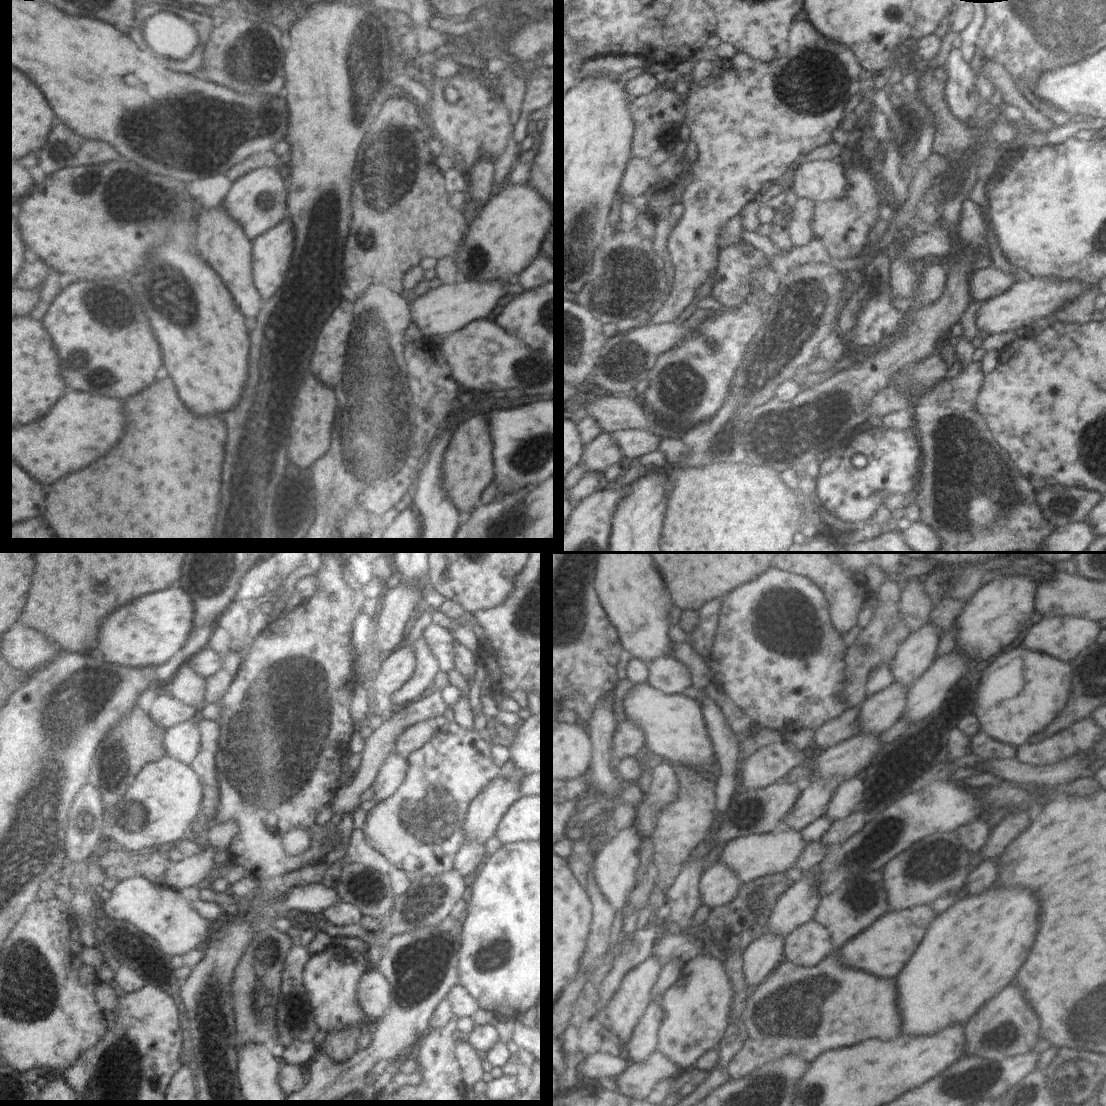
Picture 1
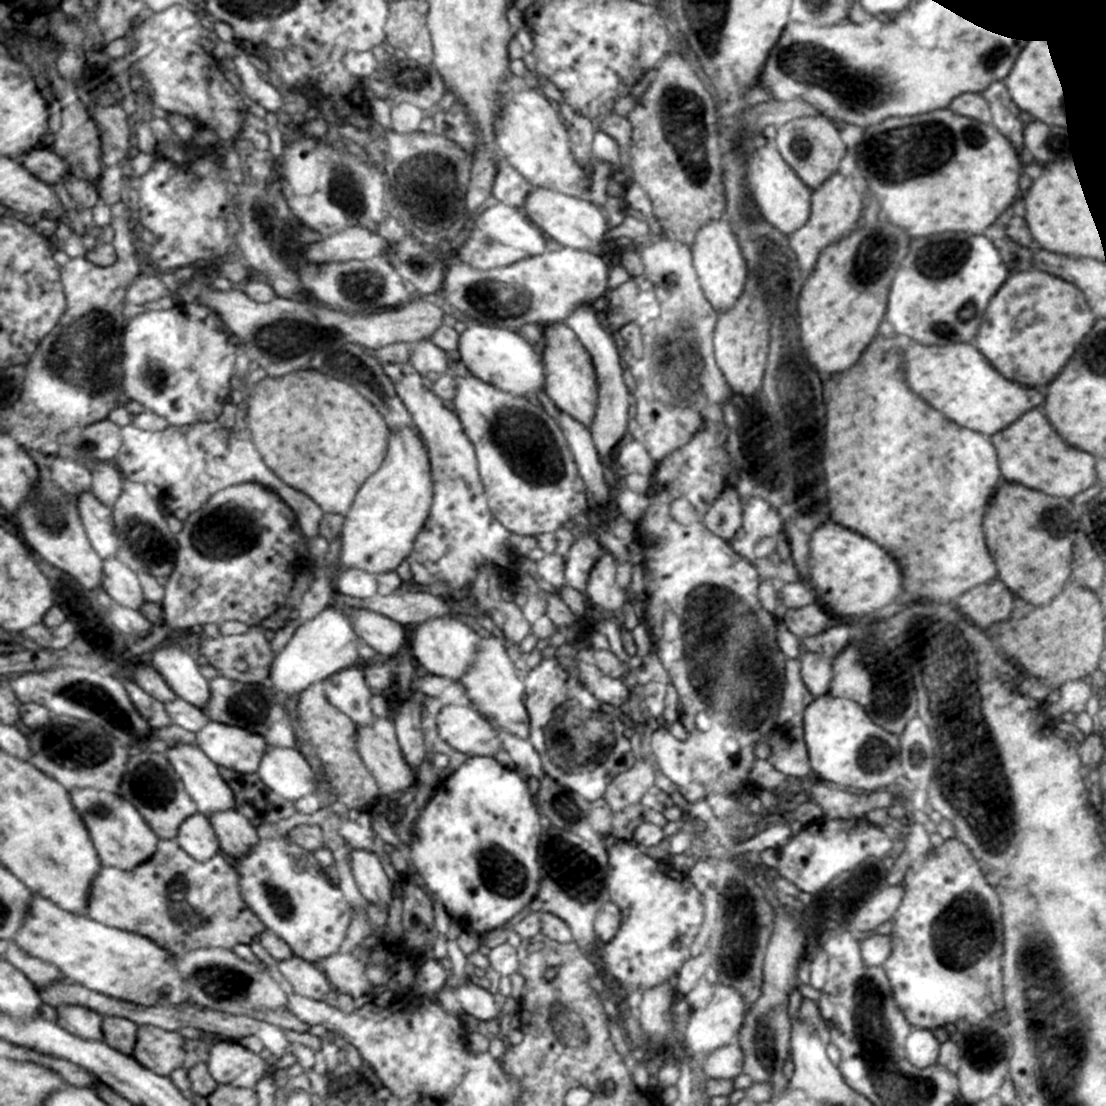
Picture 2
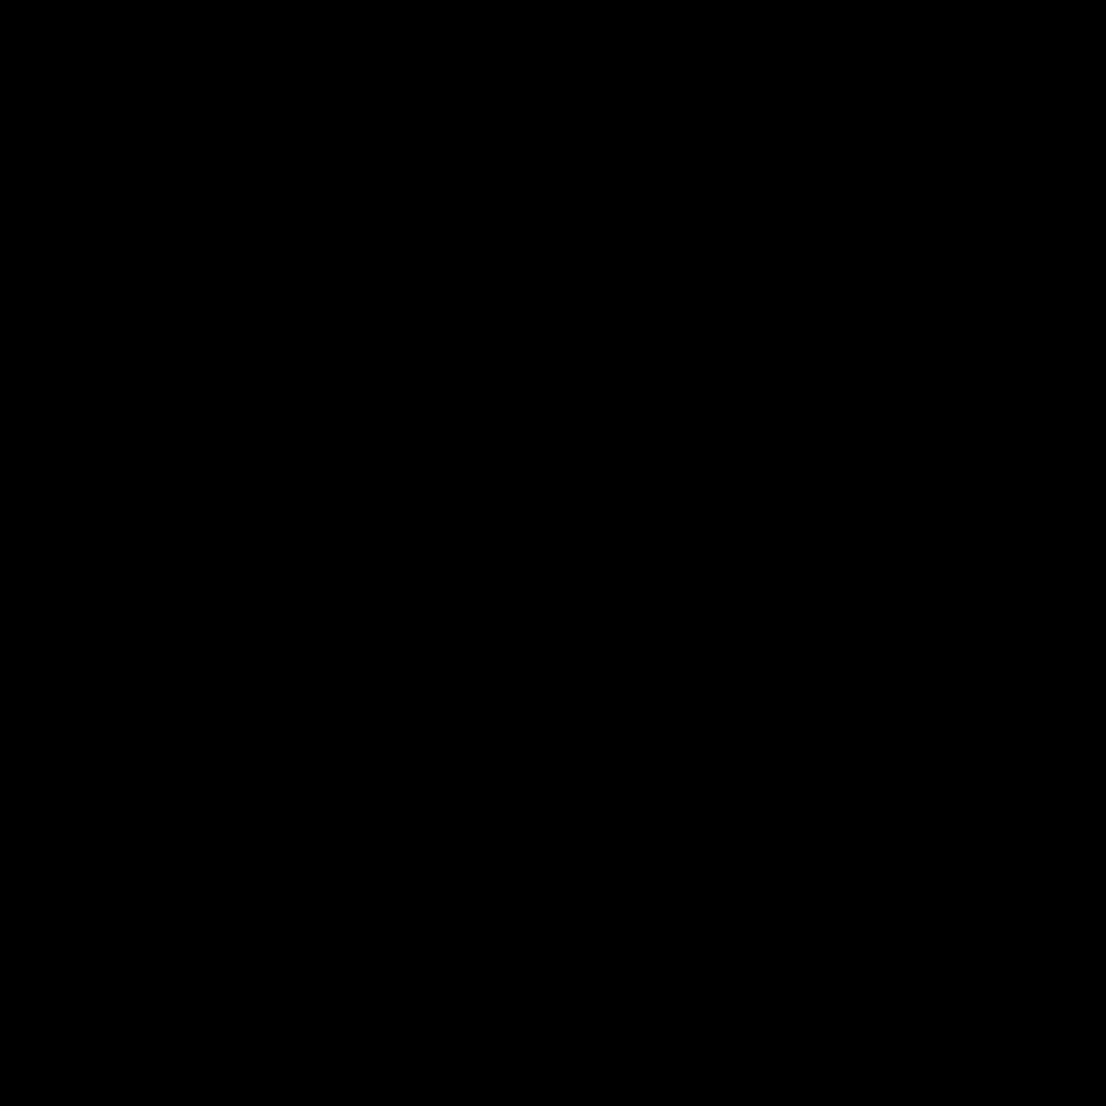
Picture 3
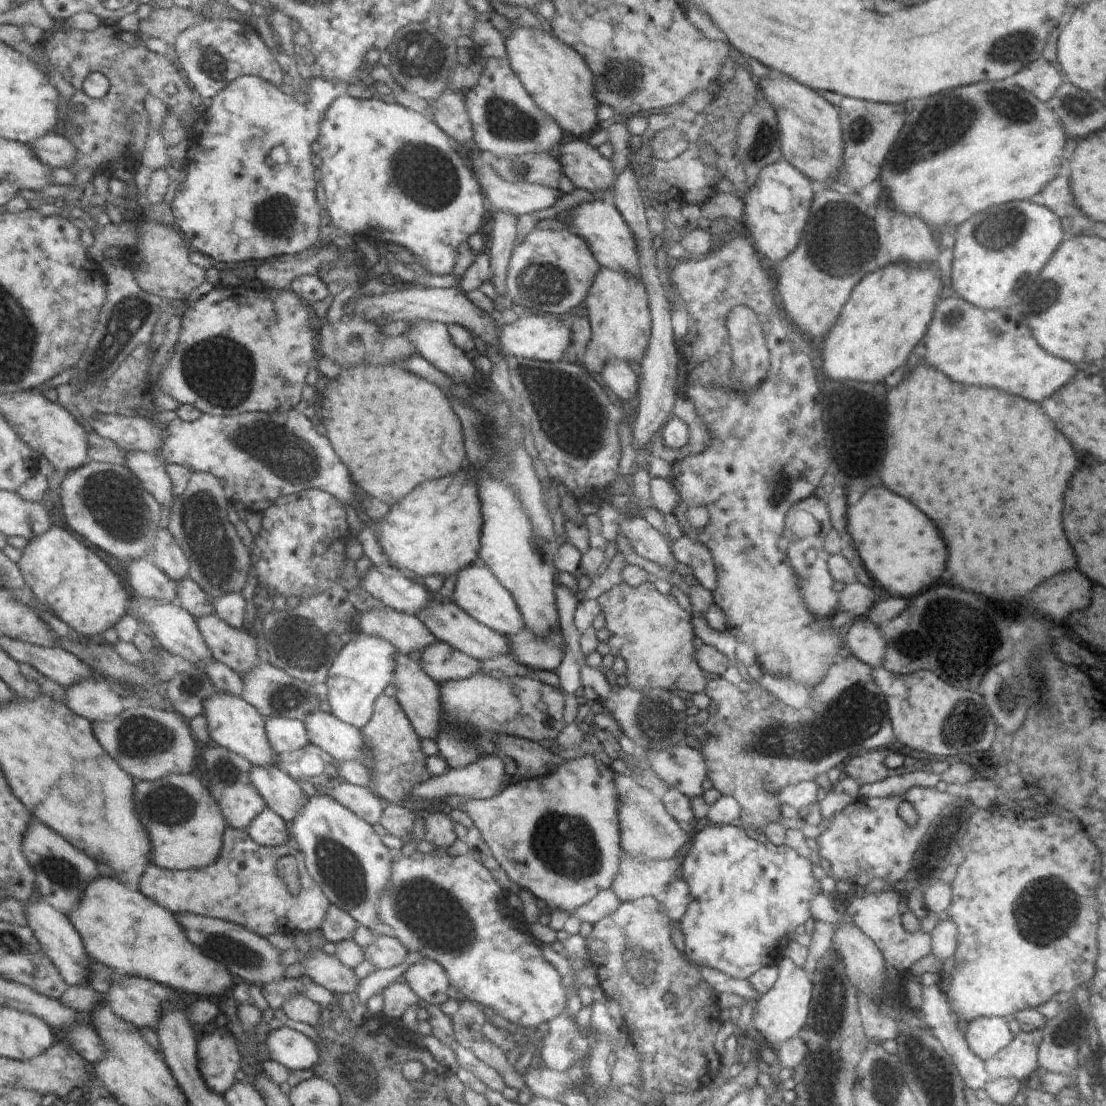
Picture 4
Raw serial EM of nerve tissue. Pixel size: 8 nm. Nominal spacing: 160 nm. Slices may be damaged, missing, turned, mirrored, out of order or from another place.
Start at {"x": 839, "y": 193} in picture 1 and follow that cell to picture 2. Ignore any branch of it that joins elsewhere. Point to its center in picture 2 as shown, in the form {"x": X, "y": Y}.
{"x": 262, "y": 93}

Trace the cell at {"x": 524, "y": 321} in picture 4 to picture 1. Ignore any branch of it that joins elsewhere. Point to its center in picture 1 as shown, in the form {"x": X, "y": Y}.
{"x": 534, "y": 443}

